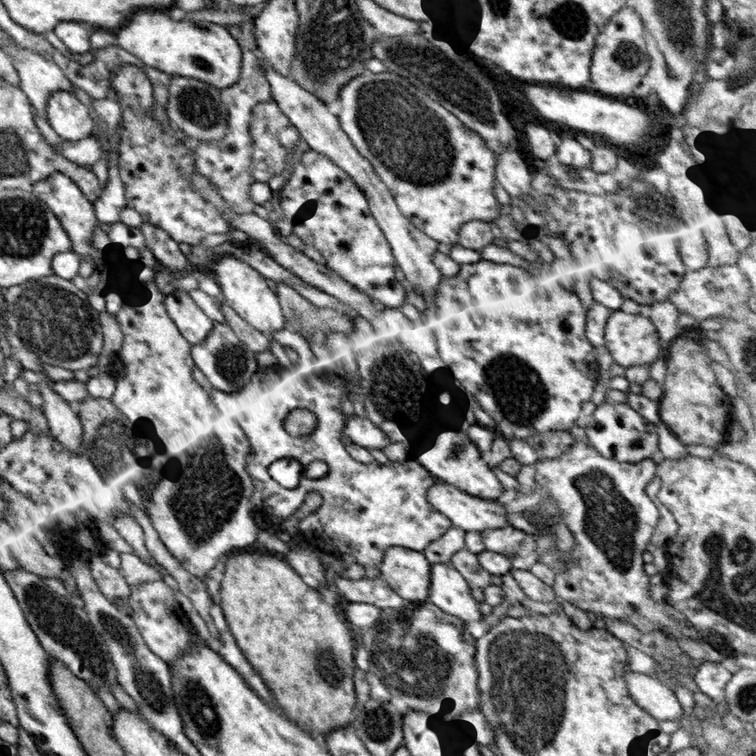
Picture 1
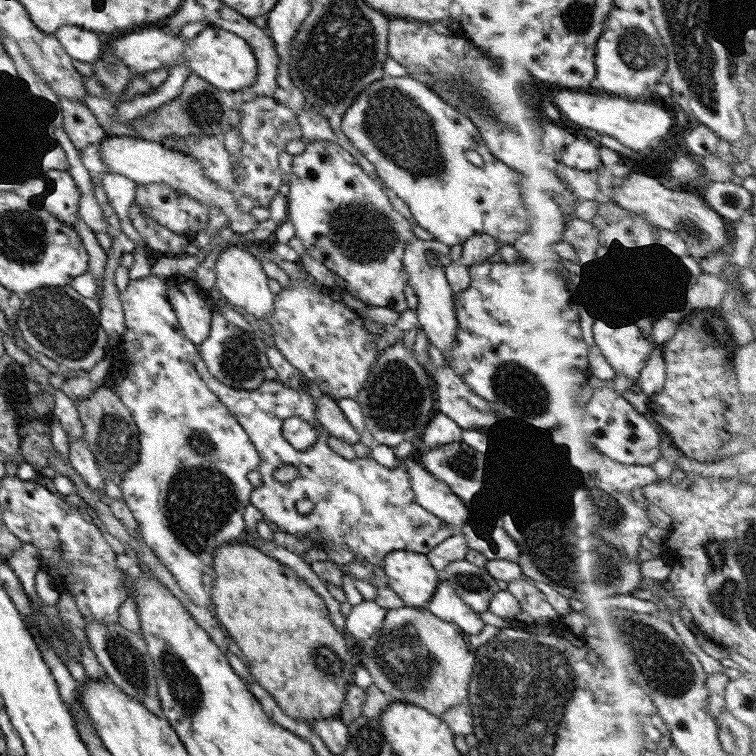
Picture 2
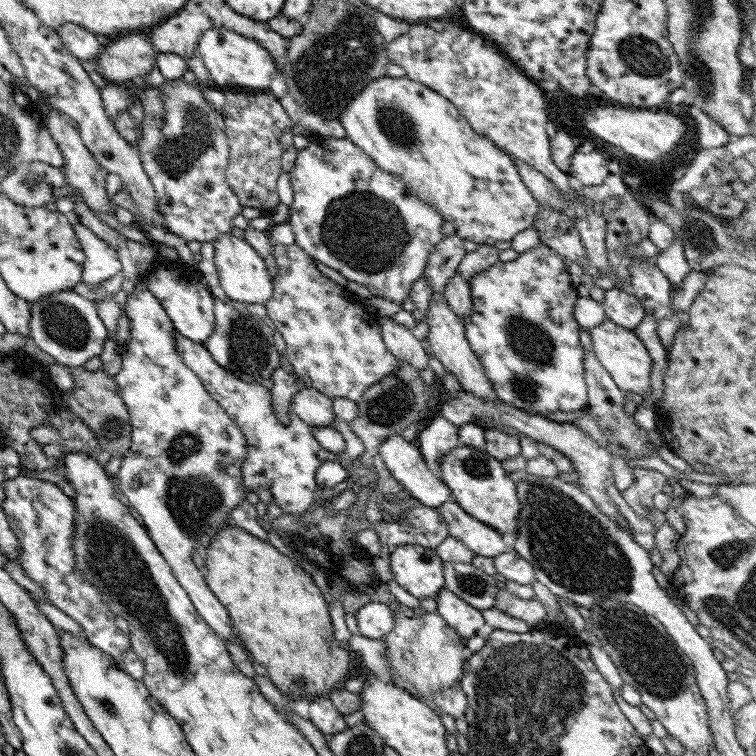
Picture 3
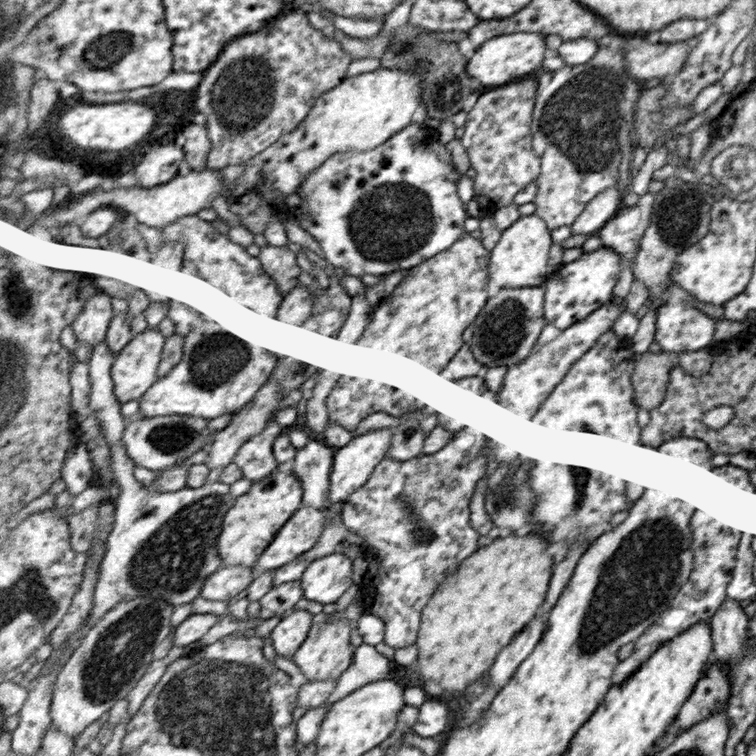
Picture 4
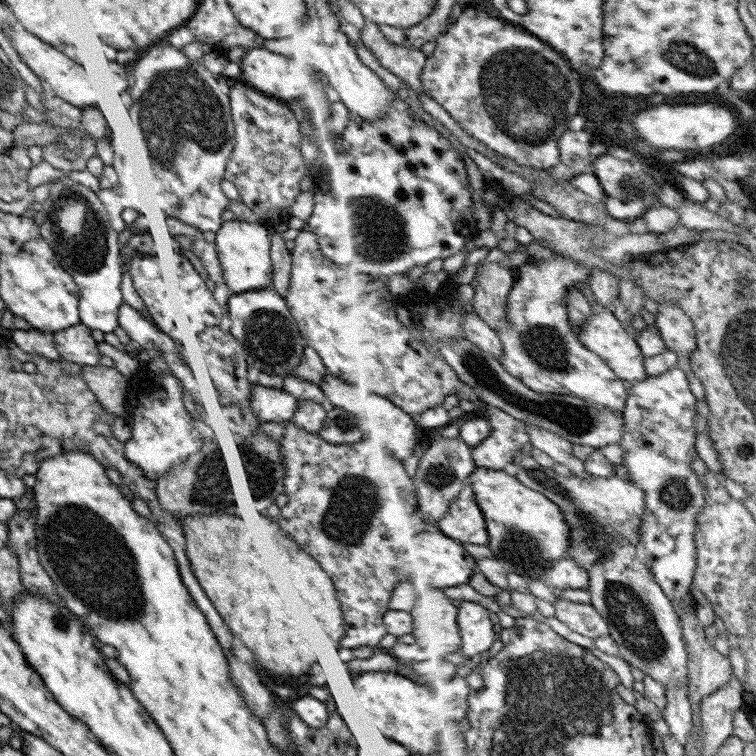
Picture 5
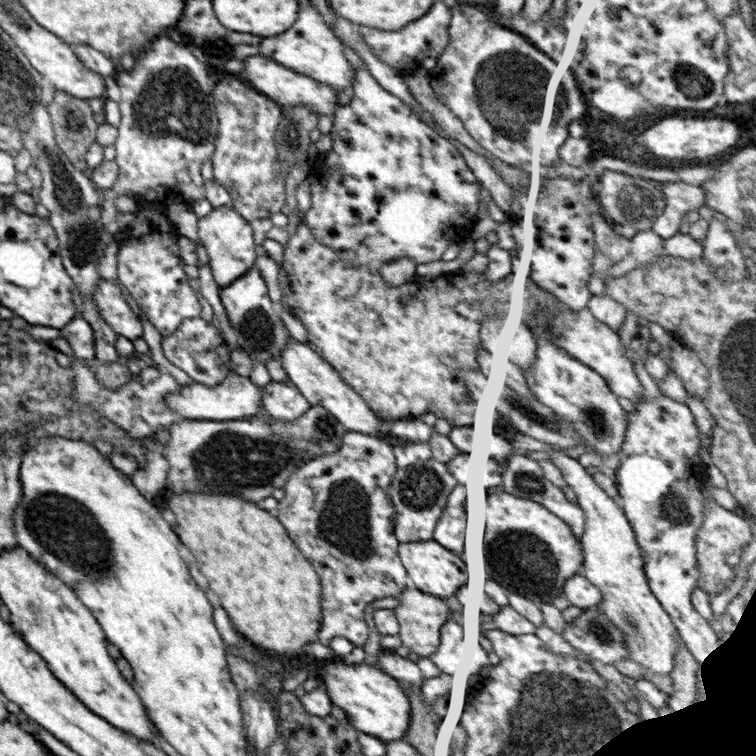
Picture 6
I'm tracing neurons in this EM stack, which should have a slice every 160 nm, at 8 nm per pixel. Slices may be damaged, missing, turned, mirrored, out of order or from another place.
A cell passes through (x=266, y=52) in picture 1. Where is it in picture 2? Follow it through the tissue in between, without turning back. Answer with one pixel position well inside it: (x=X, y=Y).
(x=285, y=20)

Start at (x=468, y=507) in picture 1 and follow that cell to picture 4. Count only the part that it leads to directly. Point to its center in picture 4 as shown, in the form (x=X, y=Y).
(x=351, y=464)

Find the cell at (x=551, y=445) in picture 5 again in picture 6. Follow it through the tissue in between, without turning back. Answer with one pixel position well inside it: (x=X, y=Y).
(x=613, y=563)

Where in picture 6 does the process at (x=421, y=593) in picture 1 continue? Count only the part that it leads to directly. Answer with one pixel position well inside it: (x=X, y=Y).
(x=429, y=567)

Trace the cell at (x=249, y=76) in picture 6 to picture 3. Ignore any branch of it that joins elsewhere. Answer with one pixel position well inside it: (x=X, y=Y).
(x=231, y=59)

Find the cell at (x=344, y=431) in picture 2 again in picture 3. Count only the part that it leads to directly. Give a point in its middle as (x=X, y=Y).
(x=314, y=407)

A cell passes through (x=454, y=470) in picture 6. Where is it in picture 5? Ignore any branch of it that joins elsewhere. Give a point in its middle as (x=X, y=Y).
(x=509, y=434)

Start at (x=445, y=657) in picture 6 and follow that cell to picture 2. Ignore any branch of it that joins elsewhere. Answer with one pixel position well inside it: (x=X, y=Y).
(x=446, y=604)

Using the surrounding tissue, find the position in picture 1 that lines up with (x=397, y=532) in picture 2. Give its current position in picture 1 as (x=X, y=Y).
(x=400, y=526)

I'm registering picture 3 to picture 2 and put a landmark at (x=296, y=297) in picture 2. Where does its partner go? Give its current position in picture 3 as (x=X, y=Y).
(x=295, y=293)

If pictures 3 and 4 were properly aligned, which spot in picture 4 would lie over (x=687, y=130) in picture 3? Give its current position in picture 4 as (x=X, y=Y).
(x=72, y=119)

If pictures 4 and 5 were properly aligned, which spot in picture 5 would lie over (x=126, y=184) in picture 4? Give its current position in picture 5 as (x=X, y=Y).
(x=643, y=186)

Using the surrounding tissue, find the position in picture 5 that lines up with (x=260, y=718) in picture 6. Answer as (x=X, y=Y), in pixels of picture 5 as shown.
(x=261, y=726)

